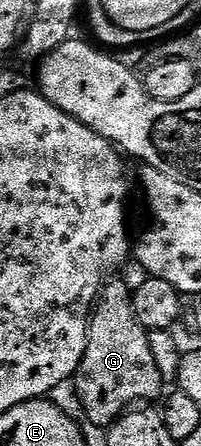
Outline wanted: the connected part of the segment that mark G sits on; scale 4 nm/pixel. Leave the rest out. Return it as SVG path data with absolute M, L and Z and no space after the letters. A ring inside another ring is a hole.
M108 280L99 290L99 298L96 299L91 311L91 319L87 322L85 355L73 378L75 393L79 396L79 405L83 408L84 415L93 424L103 425L102 427L114 425L136 403L154 402L151 400L159 392L162 394L165 389L161 371L157 367L153 352L150 351L150 332L145 327L141 327L141 323L137 323L137 314L133 312L132 286L115 280Z

